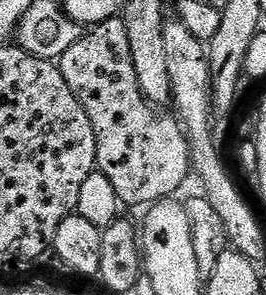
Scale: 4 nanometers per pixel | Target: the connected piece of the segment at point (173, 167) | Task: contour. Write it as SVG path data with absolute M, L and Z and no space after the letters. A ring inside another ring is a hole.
M120 18L105 20L83 31L82 37L64 50L57 65L64 74L64 82L68 82L68 90L76 94L80 106L84 106L84 114L88 114L88 122L92 122L98 151L96 168L104 173L108 182L112 182L119 205L149 206L163 198L173 197L174 191L186 179L191 179L192 165L186 132L173 115L161 116L158 113L161 111L144 98L140 82L136 82L136 66L132 66L128 30L124 30L124 22Z

